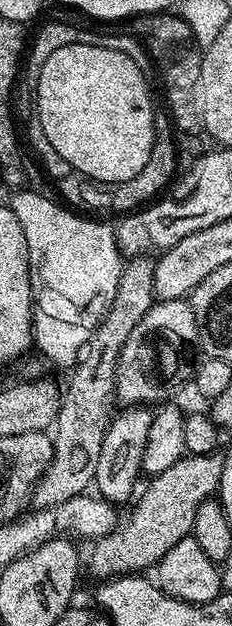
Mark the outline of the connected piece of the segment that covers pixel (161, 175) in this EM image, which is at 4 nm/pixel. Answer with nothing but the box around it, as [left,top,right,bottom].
[58,125,175,213]

